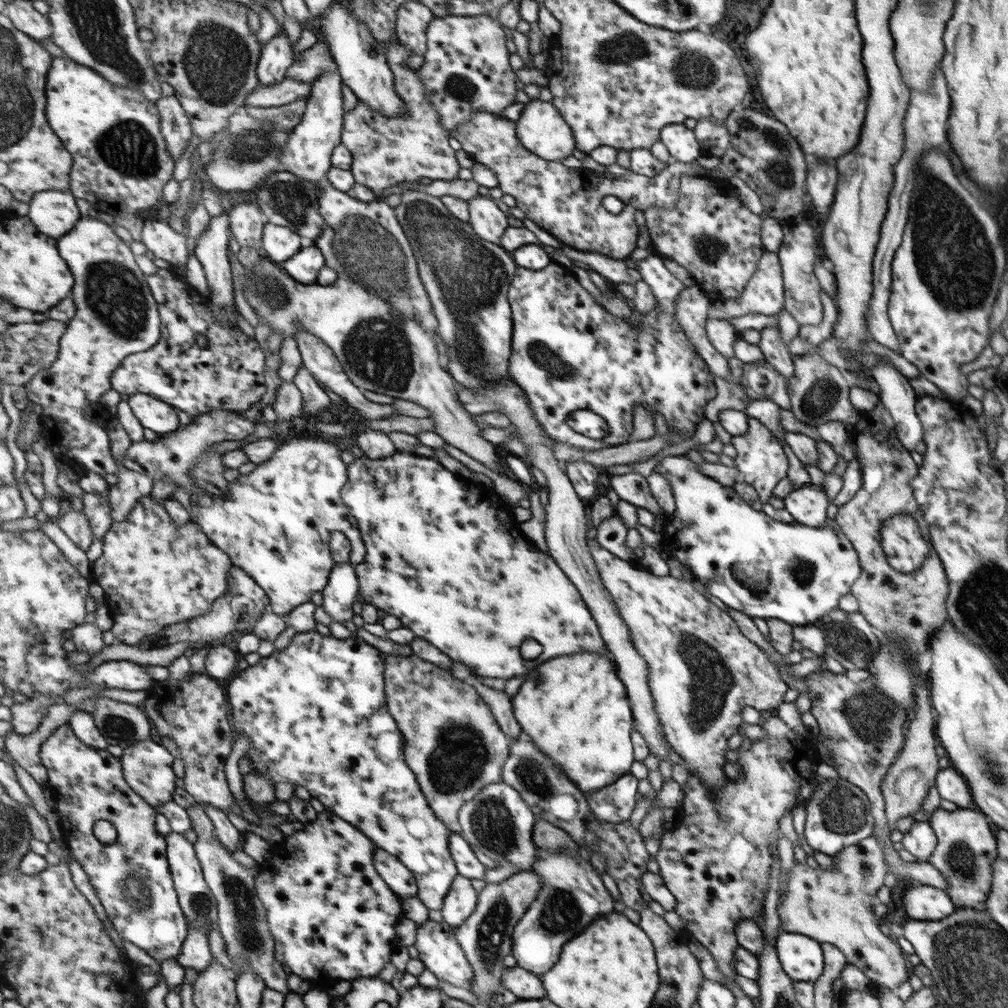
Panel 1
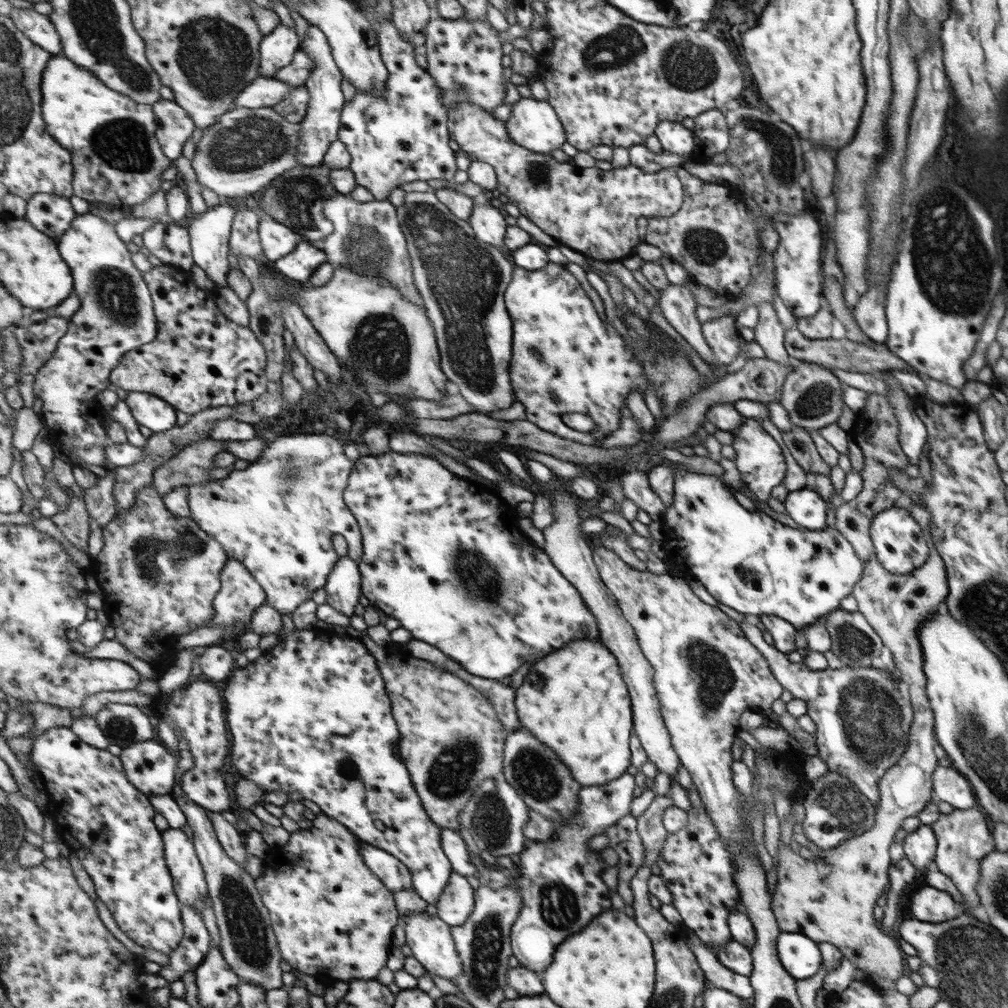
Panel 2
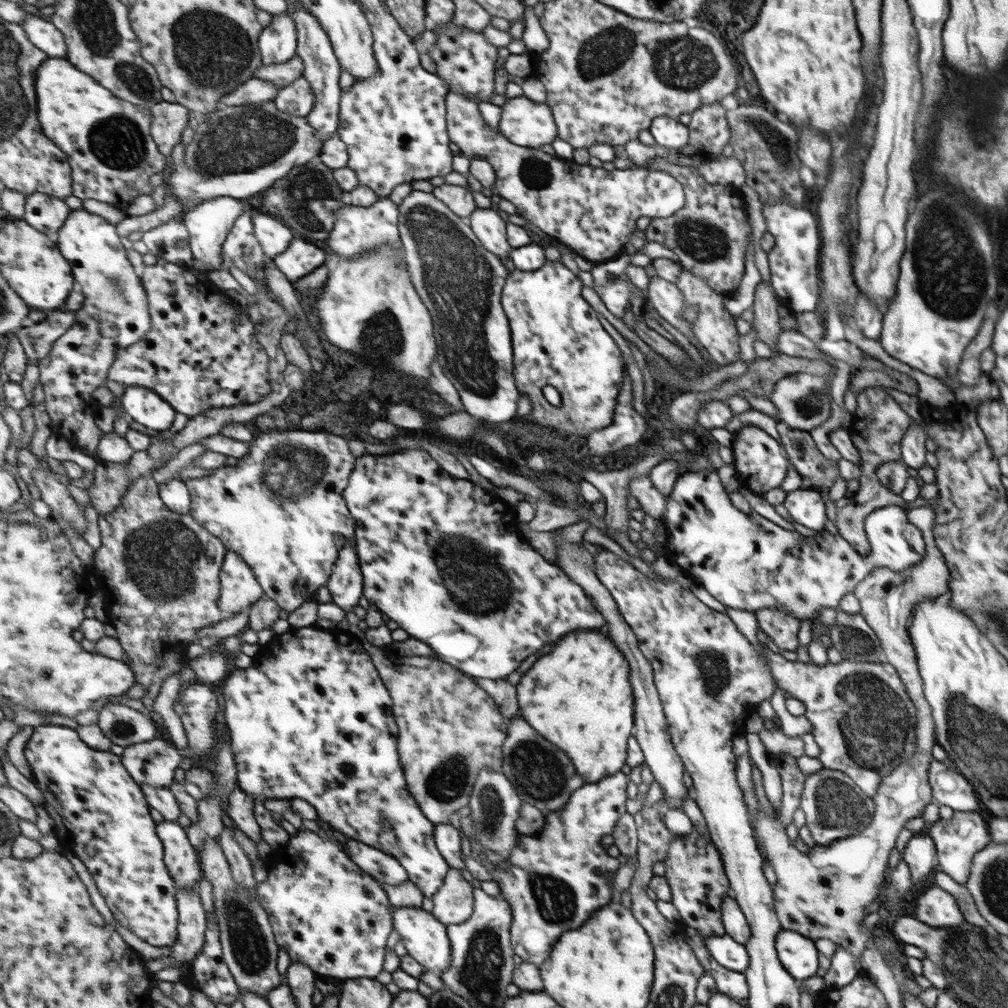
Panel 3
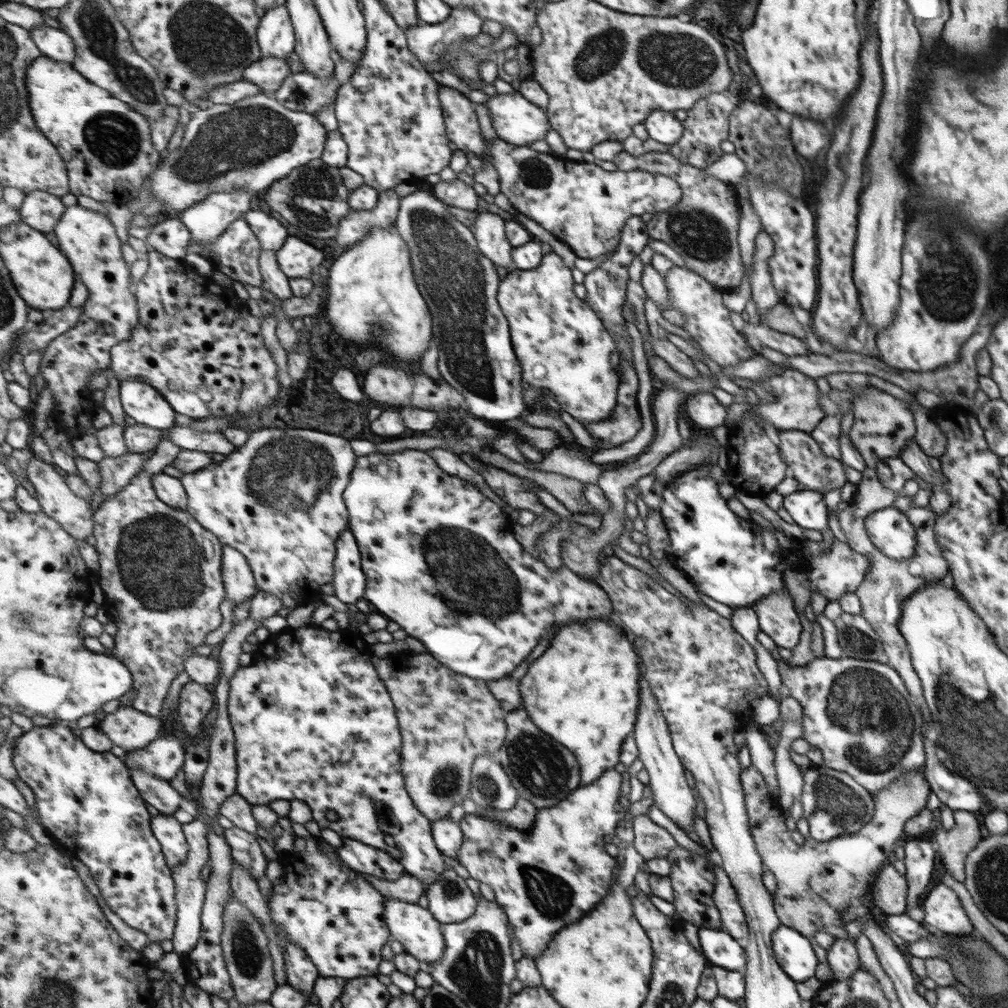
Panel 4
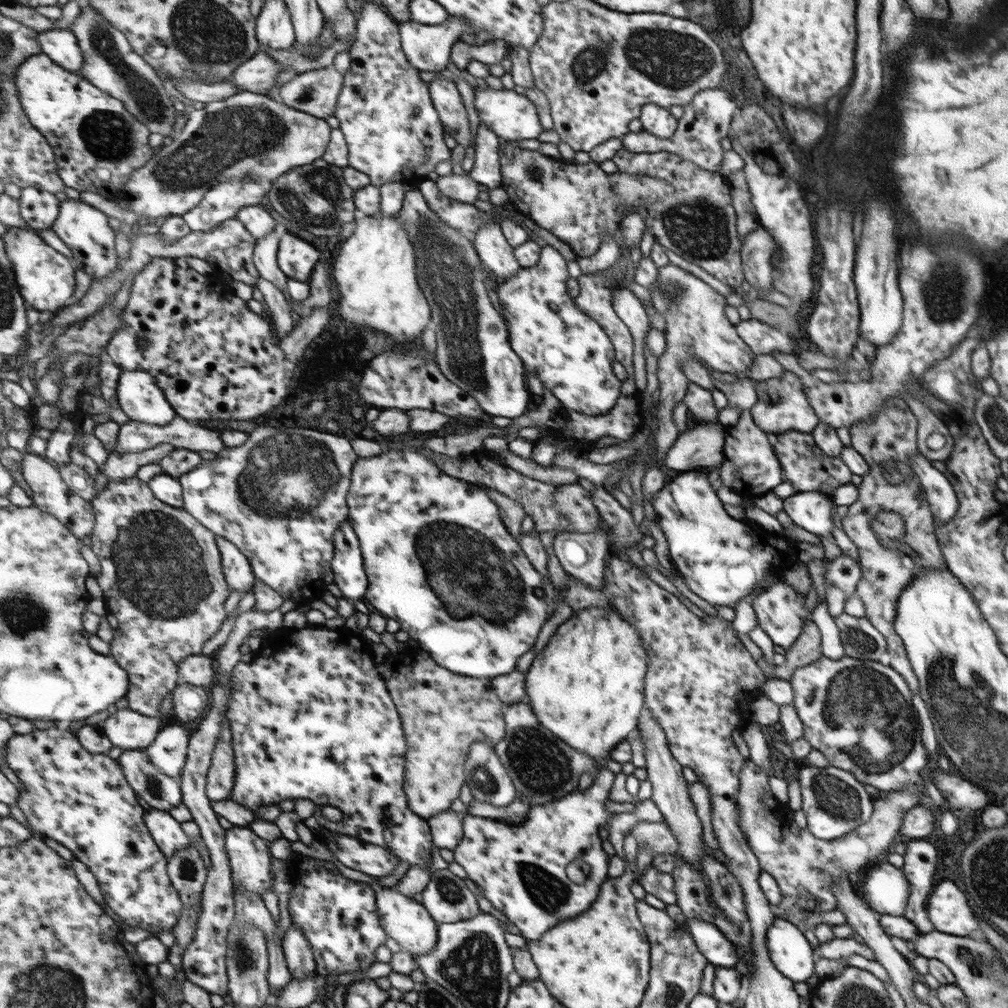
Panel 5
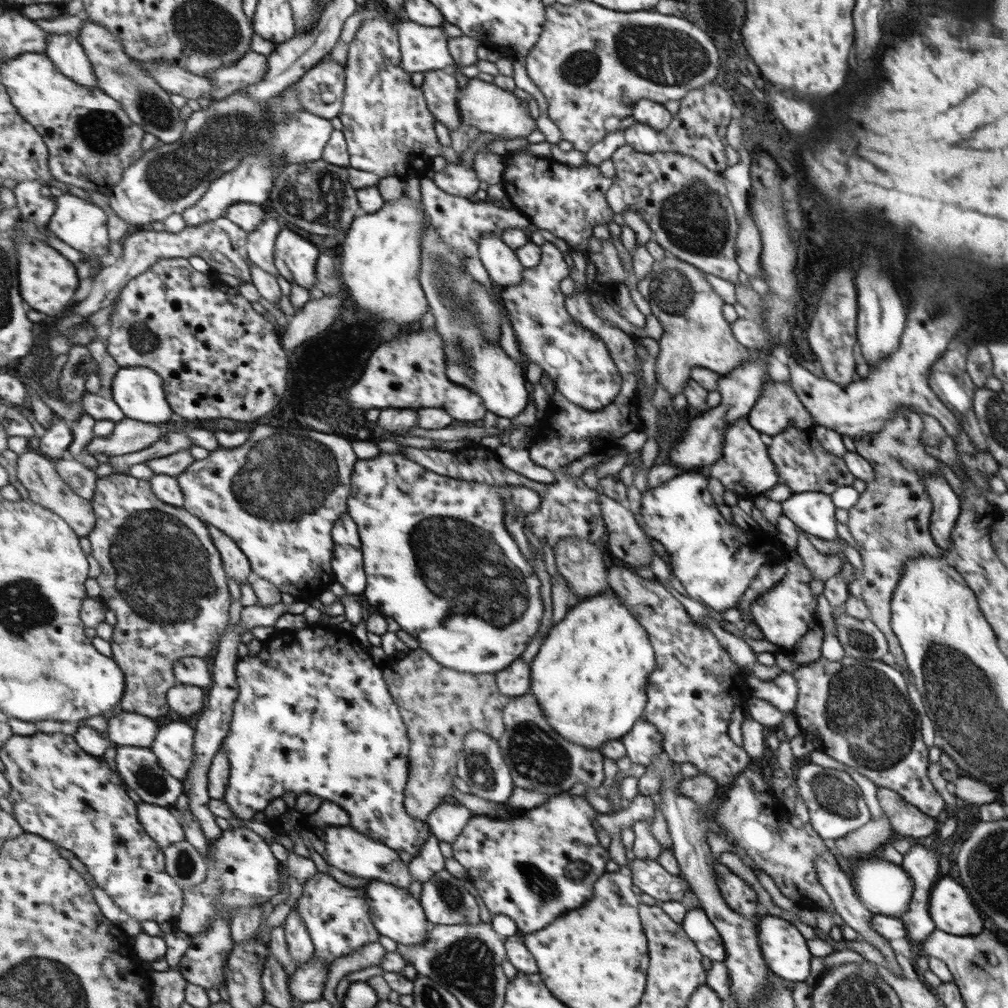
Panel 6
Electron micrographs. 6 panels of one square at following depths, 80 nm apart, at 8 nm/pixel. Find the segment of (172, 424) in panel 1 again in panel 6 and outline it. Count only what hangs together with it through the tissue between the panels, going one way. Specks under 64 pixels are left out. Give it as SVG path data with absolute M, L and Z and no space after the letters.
M122 367L116 374L112 394L113 400L123 409L127 418L157 425L176 417L165 392L164 380L155 369Z

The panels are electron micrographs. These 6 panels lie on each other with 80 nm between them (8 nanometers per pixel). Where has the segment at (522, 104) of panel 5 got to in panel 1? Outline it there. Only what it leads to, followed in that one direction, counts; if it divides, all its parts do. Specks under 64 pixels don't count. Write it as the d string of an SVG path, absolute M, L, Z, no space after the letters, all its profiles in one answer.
M552 101L527 102L517 124L525 148L545 160L563 160L575 149L572 129Z

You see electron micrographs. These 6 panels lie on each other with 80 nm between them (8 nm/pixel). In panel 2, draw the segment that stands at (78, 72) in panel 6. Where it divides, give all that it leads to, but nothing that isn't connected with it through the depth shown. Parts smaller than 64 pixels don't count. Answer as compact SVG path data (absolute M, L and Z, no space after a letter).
M12 8L10 16L17 28L20 28L32 41L48 50L53 56L63 54L61 37L56 26L45 14L30 8Z

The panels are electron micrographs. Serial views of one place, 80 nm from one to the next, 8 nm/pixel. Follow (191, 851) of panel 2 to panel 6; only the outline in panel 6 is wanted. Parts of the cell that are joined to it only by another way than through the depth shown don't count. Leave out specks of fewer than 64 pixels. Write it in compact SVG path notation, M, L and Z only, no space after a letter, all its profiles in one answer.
M143 803L137 808L137 812L146 832L161 849L165 850L185 841L185 832L171 808Z

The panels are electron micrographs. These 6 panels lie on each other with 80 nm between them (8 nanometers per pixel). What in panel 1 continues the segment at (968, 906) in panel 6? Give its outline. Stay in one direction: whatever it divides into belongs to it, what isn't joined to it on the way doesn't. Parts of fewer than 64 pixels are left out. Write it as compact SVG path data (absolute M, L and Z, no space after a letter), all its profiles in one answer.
M911 885L903 892L901 901L905 919L911 920L941 920L957 909L943 889L929 885Z

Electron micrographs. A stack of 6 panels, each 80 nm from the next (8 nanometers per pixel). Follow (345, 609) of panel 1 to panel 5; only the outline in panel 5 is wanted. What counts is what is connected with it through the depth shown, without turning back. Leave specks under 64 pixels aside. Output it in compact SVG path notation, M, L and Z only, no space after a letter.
M350 521L341 523L335 534L336 555L332 570L336 574L336 584L345 599L356 600L368 594L369 579L365 571L365 560L360 545L360 537Z

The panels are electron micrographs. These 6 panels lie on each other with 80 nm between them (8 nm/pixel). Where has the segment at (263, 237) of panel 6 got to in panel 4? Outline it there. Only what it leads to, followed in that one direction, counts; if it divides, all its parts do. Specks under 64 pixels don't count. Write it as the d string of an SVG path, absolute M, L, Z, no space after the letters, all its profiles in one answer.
M262 249L260 256L261 276L265 288L272 293L278 300L293 300L295 294L291 290L289 276L281 270L278 263L277 250Z

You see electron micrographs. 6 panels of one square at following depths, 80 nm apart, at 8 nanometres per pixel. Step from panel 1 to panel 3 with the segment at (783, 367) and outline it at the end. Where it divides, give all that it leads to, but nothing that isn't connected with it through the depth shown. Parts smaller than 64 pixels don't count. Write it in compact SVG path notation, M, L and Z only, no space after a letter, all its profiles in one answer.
M761 281L753 292L753 330L755 338L775 351L775 339L782 331L779 324L777 298L769 282Z

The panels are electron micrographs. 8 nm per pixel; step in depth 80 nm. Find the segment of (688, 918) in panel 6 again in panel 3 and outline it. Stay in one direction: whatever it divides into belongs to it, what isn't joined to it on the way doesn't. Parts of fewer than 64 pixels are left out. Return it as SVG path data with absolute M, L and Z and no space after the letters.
M728 934L723 936L706 936L703 938L711 958L723 968L733 972L745 972L748 968L747 949L740 942L733 940Z

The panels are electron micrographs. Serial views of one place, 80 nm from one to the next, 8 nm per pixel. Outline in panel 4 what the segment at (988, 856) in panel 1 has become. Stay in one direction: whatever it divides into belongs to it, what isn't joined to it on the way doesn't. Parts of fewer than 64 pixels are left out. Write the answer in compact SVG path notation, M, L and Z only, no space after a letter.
M953 810L952 815L955 826L951 830L937 827L932 832L930 842L939 852L940 862L946 872L957 882L963 882L964 860L968 852L981 841L981 830L979 822L971 812Z

